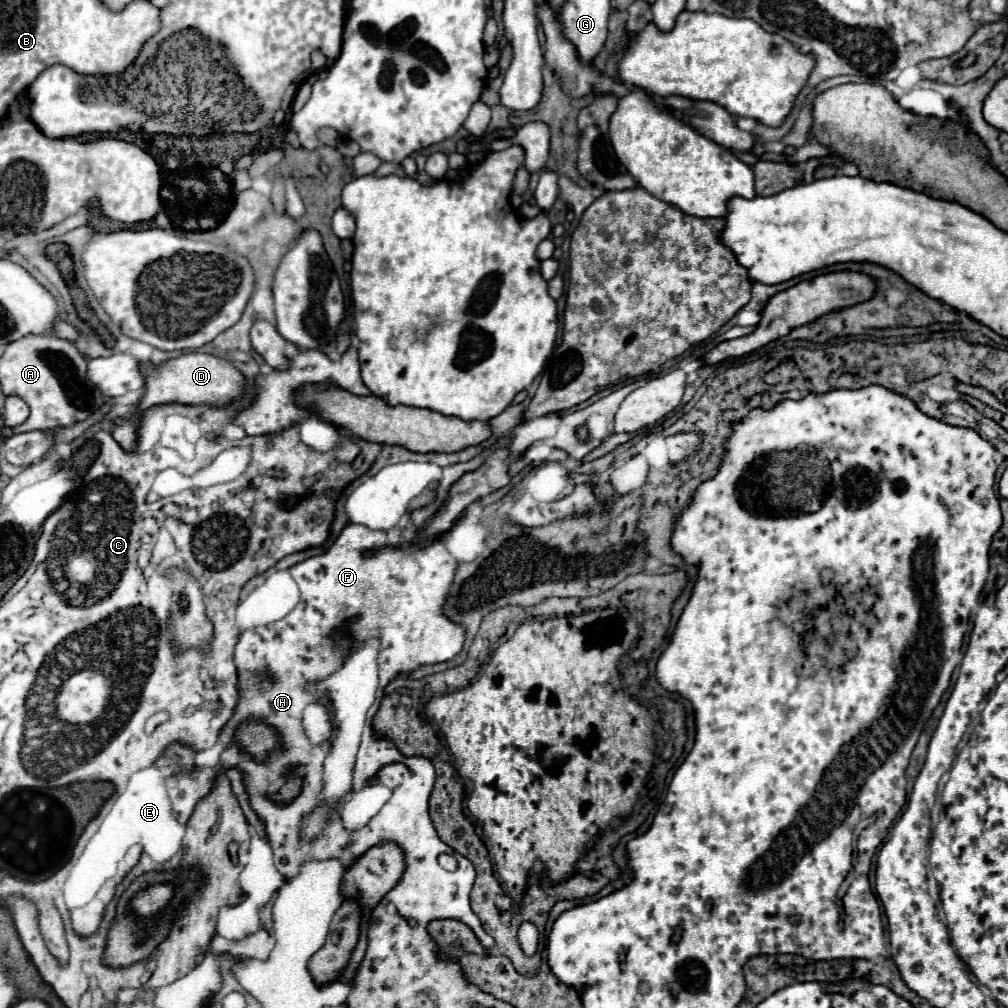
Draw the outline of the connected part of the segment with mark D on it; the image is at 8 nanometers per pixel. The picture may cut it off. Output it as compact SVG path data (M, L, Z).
M185 352L177 358L171 358L159 366L151 362L141 362L141 372L145 376L145 394L139 400L137 412L131 418L125 418L121 424L113 428L113 438L125 448L131 450L135 446L135 426L139 426L139 414L147 406L155 406L159 402L181 402L181 404L211 404L211 406L223 406L231 398L237 398L243 394L243 376L241 372L229 364L223 358L211 356L211 354L197 354L197 352Z

